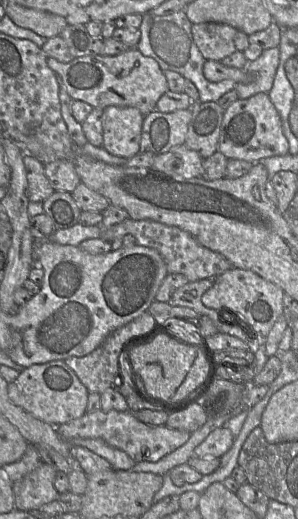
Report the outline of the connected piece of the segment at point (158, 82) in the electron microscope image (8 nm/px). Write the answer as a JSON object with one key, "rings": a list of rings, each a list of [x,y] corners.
{"rings":[[[128,48],[119,55],[88,55],[75,57],[68,63],[62,63],[54,58],[47,58],[47,65],[59,79],[62,89],[73,100],[84,101],[93,107],[106,108],[108,106],[135,107],[145,116],[156,109],[160,97],[169,90],[167,79],[159,63],[151,57],[143,55],[137,48]]]}

